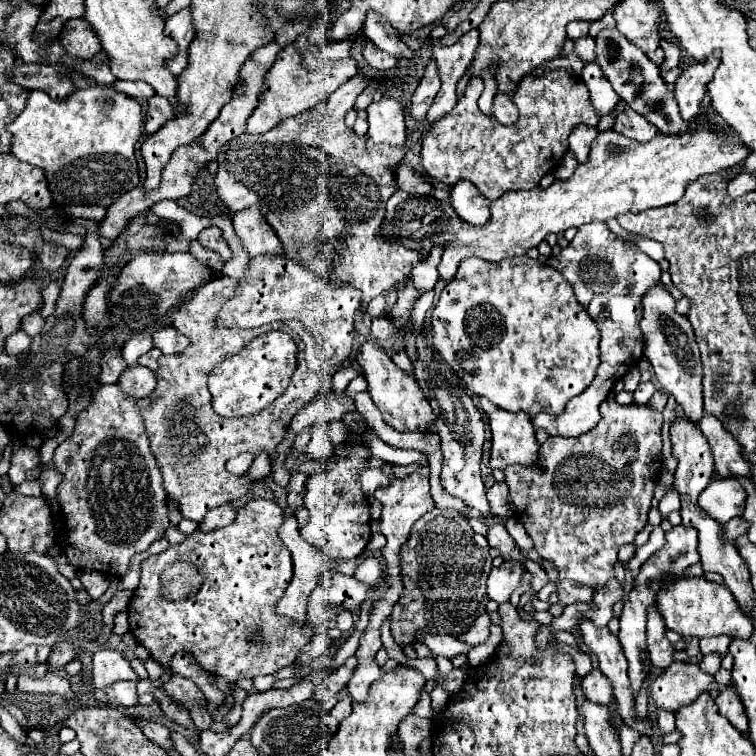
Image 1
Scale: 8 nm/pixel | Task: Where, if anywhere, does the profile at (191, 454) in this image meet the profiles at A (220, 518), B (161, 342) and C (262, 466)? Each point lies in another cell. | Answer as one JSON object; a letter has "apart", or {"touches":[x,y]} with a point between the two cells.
{"A":{"touches":[211,509]},"B":{"touches":[182,335]},"C":{"touches":[267,454]}}

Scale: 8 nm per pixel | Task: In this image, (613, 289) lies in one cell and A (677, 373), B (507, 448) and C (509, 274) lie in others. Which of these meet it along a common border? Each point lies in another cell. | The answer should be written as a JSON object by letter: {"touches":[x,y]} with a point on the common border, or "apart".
{"A":{"touches":[642,316]},"B":{"touches":[532,423]},"C":{"touches":[595,371]}}

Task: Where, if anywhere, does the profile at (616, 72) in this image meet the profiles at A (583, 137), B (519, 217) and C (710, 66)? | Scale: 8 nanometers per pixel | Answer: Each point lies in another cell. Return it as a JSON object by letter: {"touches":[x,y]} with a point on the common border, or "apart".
{"A":"apart","B":{"touches":[679,133]},"C":{"touches":[679,108]}}

